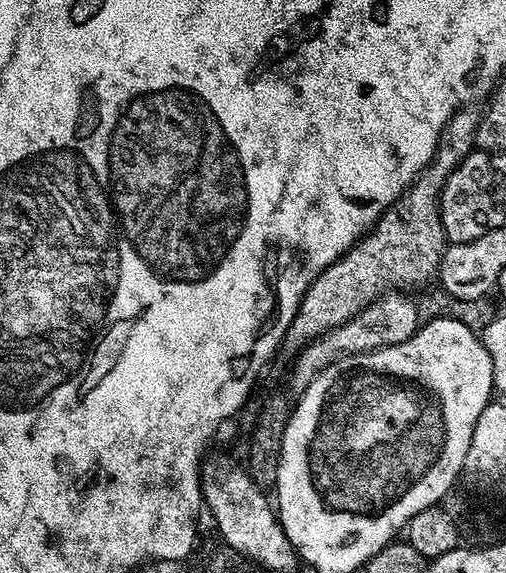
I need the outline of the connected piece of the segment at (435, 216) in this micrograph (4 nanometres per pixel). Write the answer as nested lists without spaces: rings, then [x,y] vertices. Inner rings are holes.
[[[466,102],[451,114],[451,118],[443,126],[439,134],[439,142],[435,146],[432,158],[423,166],[419,175],[413,177],[409,187],[394,204],[390,204],[384,214],[379,217],[371,231],[362,236],[341,259],[331,266],[327,266],[309,284],[309,289],[303,294],[300,306],[297,307],[295,318],[289,323],[285,332],[284,341],[300,350],[306,344],[319,338],[324,332],[345,323],[350,317],[355,316],[366,305],[386,290],[409,290],[412,284],[421,284],[438,275],[441,259],[447,247],[443,222],[440,218],[441,191],[449,175],[460,166],[475,148],[475,130],[479,126],[482,105],[477,102]]]

